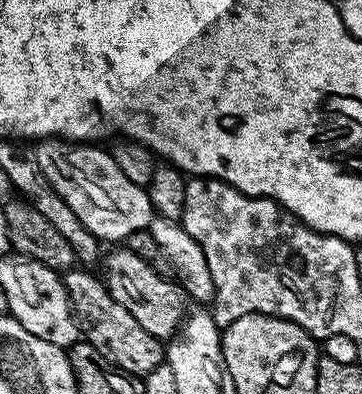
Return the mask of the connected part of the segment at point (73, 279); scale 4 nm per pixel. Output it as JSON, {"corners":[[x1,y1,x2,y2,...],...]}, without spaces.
{"corners":[[70,270,65,273,66,293,70,296,70,307,74,310,74,319,78,322,85,343,96,346,104,358,108,358,123,372,129,372,135,378,145,378,164,363,163,341,156,339,120,302,112,298,105,283,93,276,93,271]]}

